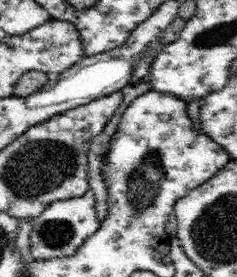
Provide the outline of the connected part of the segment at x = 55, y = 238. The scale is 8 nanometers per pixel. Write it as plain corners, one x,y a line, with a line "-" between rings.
90,189
86,194
68,200
54,200
44,208
40,216
31,220
31,225
30,254
34,259
50,260
58,256
72,256
78,246
100,228
94,191

